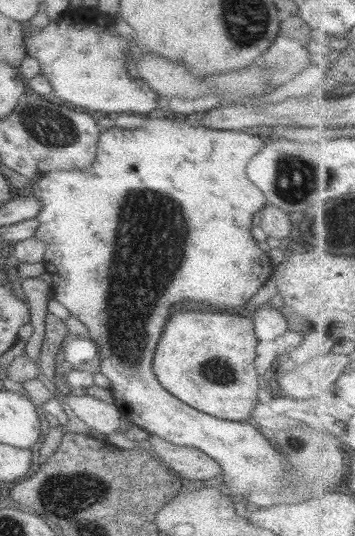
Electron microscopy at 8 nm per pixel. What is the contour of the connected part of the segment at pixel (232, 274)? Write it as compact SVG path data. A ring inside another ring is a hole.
M168 116L164 119L154 119L147 126L139 129L123 129L112 126L105 130L101 129L97 156L89 168L85 170L59 170L49 172L48 175L32 182L26 194L37 196L41 200L41 209L37 213L39 225L33 238L47 241L44 253L43 270L52 275L52 289L54 298L61 302L70 312L88 328L87 338L95 341L98 346L98 353L101 355L99 373L110 381L110 389L113 392L114 403L121 410L123 415L149 434L162 438L169 443L178 446L187 446L200 449L211 456L221 465L224 475L224 484L221 489L226 495L232 497L243 497L245 493L255 493L261 489L263 491L277 491L279 487L285 485L287 481L287 471L285 471L285 461L283 457L271 447L271 443L263 437L263 433L250 423L239 421L227 421L218 417L213 417L208 413L199 411L185 402L177 399L169 393L157 380L153 372L153 359L157 344L164 333L164 328L169 321L171 305L181 303L181 301L195 301L199 306L225 310L227 307L245 307L249 304L249 299L259 291L259 287L265 285L274 272L274 265L267 252L261 250L257 240L251 234L253 227L253 215L269 204L265 194L258 189L249 179L246 172L250 159L261 151L266 140L262 140L255 135L244 133L242 130L211 129L211 127L195 126L189 123L184 117Z

